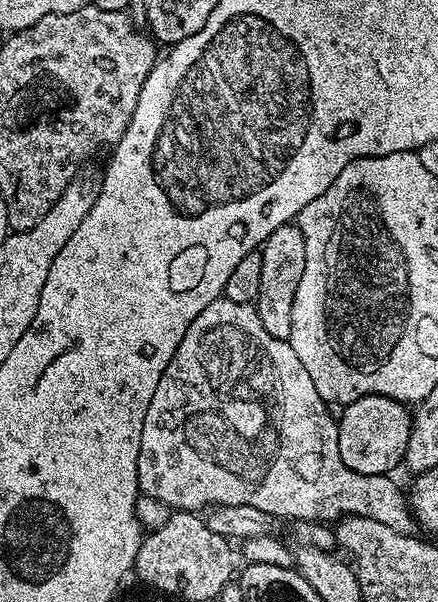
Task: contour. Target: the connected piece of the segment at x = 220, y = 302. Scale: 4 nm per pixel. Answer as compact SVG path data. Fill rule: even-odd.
M224 297L216 299L187 329L183 341L175 349L171 361L165 365L165 372L155 385L155 397L151 397L151 405L145 407L147 417L141 420L143 433L139 441L139 465L137 466L137 486L141 495L155 498L163 502L170 509L177 511L200 512L211 507L239 507L251 505L251 509L263 509L263 513L276 517L278 520L288 521L337 521L346 515L357 515L367 518L377 524L387 525L395 533L409 533L415 527L415 520L406 496L389 480L388 474L364 475L355 473L343 465L339 457L339 433L337 423L329 416L330 404L319 397L315 389L315 381L311 381L311 373L303 369L299 357L291 349L288 341L279 337L271 337L267 329L263 329L263 321L259 321L256 310L248 303L236 303Z

